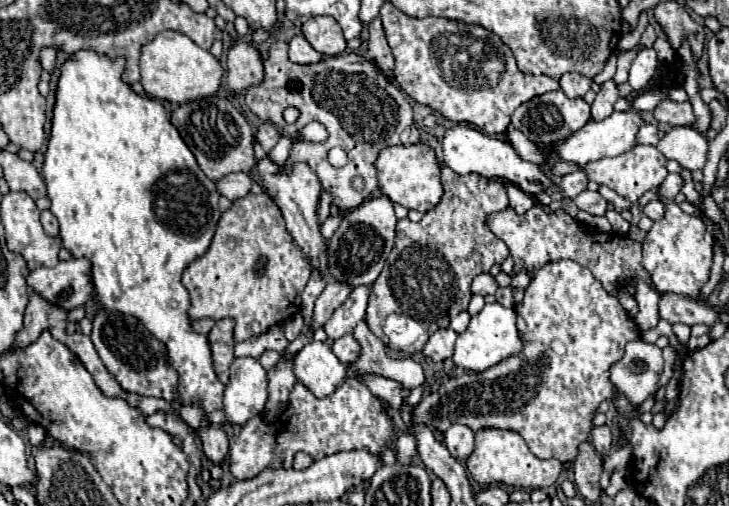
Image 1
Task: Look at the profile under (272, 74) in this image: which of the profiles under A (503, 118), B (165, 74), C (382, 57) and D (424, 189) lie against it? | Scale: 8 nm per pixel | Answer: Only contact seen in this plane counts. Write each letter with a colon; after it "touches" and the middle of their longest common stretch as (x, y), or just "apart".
A: touches (399, 87)
B: apart
C: touches (378, 67)
D: touches (379, 153)

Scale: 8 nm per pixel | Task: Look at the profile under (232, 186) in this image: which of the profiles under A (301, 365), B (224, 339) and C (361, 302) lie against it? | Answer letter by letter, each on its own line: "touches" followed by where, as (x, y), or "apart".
A: apart
B: apart
C: apart

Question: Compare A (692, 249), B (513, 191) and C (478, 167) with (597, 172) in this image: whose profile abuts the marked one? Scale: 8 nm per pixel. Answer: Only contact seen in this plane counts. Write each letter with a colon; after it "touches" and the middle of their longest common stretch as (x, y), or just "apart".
A: touches (644, 193)
B: apart
C: touches (548, 172)

